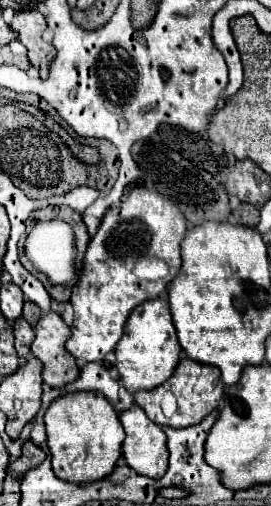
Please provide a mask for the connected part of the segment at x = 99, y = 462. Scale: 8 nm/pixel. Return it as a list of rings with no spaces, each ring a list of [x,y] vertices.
[[[79,391],[59,397],[45,413],[47,445],[51,451],[53,473],[69,483],[91,483],[105,479],[121,457],[121,443],[125,439],[119,413],[111,403],[93,391]]]

